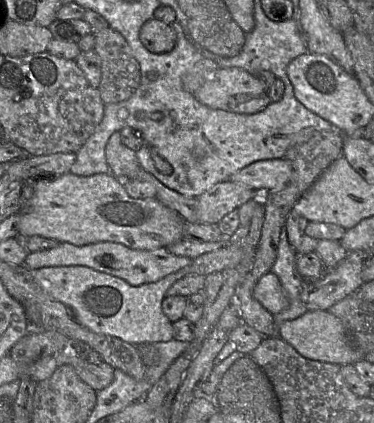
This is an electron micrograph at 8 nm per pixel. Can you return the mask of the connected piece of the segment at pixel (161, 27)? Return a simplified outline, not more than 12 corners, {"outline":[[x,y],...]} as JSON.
{"outline":[[152,18],[139,39],[149,52],[167,54],[176,44],[171,24]]}

